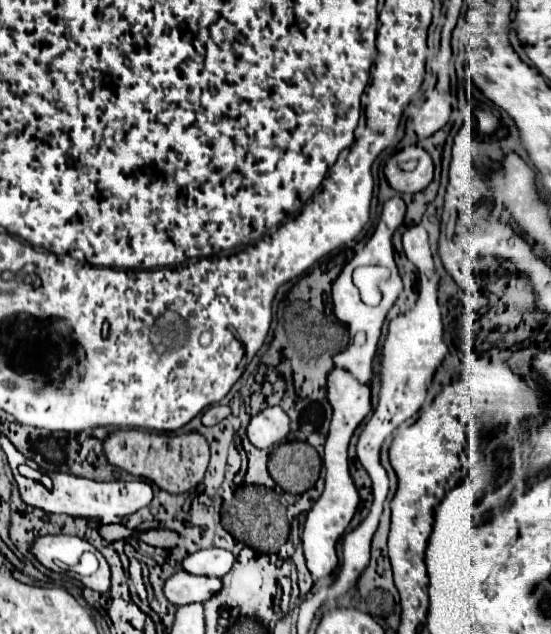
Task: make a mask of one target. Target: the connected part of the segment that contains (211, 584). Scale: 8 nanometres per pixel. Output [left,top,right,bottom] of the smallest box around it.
[164,570,222,606]

